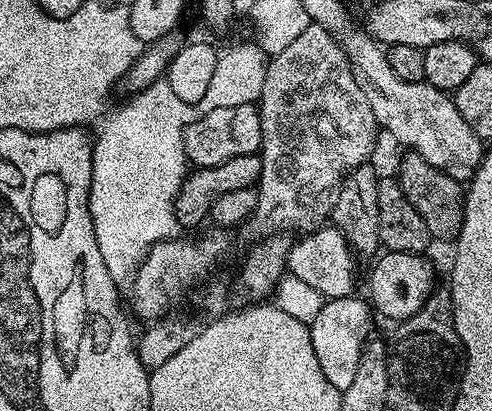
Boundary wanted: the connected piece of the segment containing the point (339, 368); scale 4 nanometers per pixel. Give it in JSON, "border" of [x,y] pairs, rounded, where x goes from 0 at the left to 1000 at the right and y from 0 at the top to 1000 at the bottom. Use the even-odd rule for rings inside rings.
{"border":[[[713,715],[661,732],[646,771],[638,771],[626,798],[638,869],[646,869],[646,888],[663,927],[671,927],[671,937],[679,937],[679,946],[693,956],[711,946],[711,934],[720,927],[720,905],[728,898],[728,878],[758,813],[760,759],[738,725],[736,730],[724,725],[722,715]]]}

